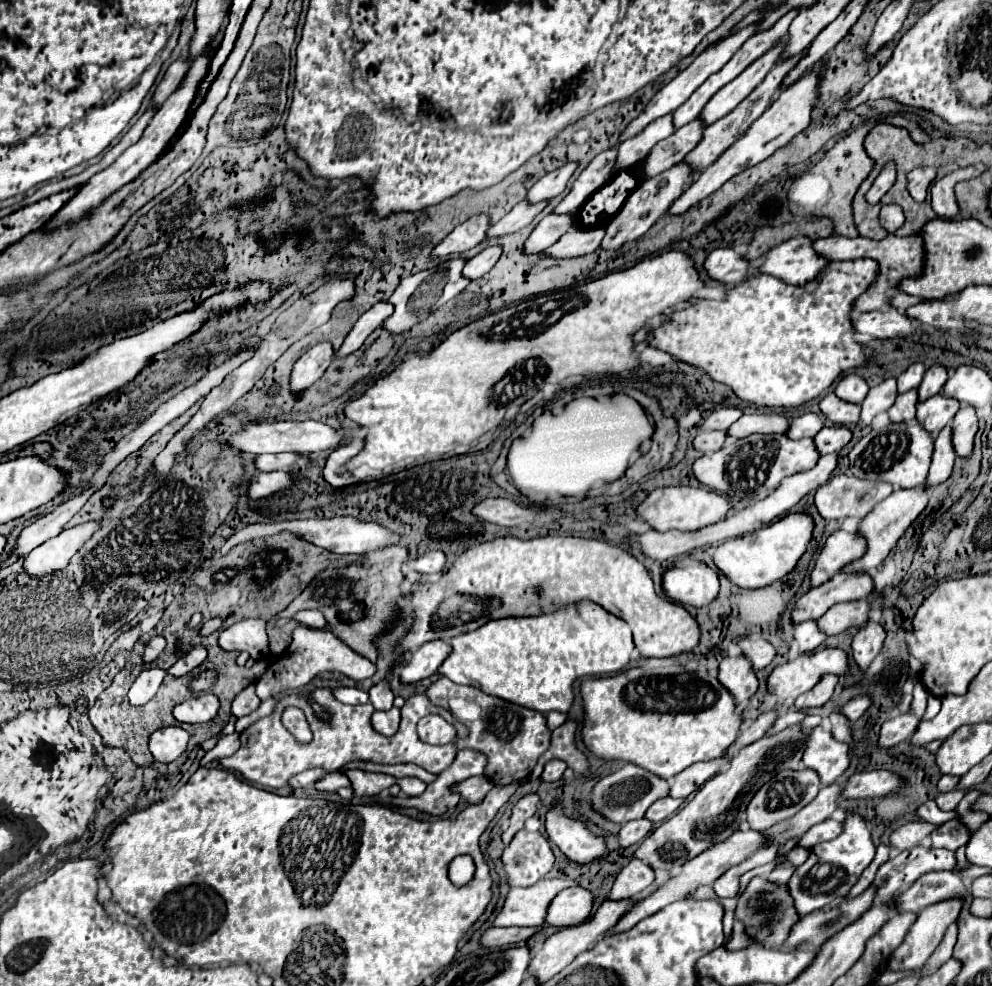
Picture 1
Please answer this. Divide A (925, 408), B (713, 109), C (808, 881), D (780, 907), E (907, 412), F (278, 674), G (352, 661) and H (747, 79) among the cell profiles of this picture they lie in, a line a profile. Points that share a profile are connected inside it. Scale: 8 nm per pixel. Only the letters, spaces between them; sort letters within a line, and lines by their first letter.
A
B H
C
D
E
F G

